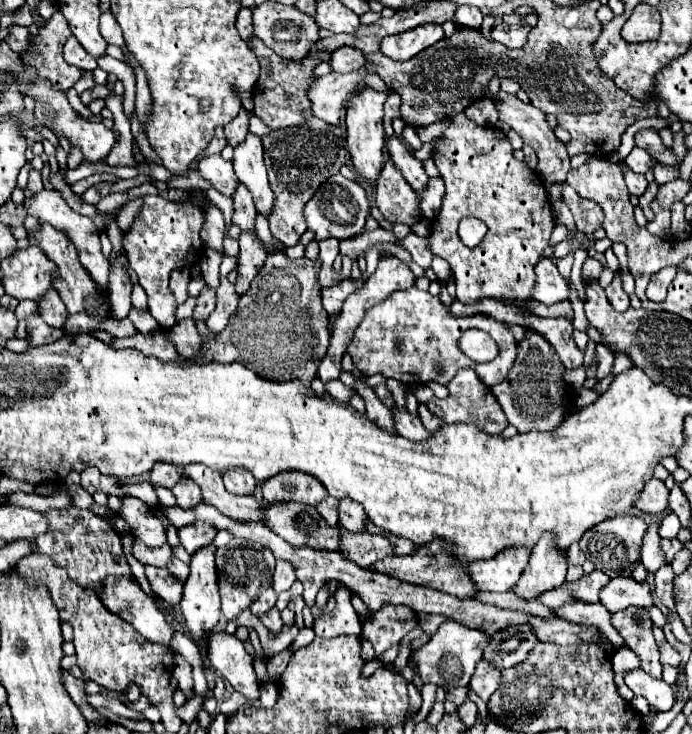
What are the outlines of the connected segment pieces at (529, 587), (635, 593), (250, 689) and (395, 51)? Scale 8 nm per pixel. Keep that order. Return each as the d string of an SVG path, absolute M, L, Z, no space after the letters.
M542 536L532 548L530 562L514 586L514 592L526 600L534 600L542 592L558 588L566 578L566 568L566 554L552 544L552 536Z
M616 576L600 590L600 602L614 614L628 606L654 606L650 584L636 582L632 576Z
M212 632L206 644L206 658L208 664L234 686L234 690L250 700L260 696L252 656L234 634Z
M422 24L408 32L386 36L380 44L380 52L384 52L392 60L410 60L424 48L436 44L444 36L440 24Z

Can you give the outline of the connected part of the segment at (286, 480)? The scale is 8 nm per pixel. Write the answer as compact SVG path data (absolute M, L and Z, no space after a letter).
M280 472L280 476L262 484L262 494L264 502L296 500L306 504L318 504L328 496L324 486L318 480L312 480L312 476L304 476L304 472Z

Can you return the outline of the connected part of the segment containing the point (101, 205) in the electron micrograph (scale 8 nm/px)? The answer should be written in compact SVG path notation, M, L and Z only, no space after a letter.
M124 190L124 192L114 192L114 194L108 194L108 196L104 196L98 204L96 204L96 208L100 210L100 212L116 212L122 204L126 204L128 202L128 190Z

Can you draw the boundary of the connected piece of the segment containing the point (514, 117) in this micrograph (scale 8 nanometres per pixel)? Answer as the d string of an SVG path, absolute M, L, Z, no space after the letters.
M500 92L500 100L502 100L502 104L498 104L500 120L504 120L512 130L516 130L522 136L524 144L534 148L534 152L538 156L538 170L536 172L540 172L542 180L550 182L550 184L552 182L566 182L566 174L570 170L570 156L566 152L566 144L560 142L556 138L554 130L548 126L546 114L540 112L538 108L534 108L532 104L524 104L516 96L510 96L510 94L504 94L504 92Z

